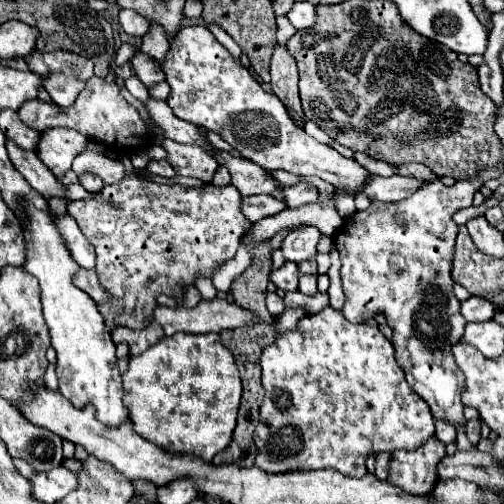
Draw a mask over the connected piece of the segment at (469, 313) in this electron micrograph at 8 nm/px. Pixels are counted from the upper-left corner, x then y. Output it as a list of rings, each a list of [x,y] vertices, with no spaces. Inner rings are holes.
[[[469,297],[461,303],[461,315],[467,321],[489,321],[493,319],[495,305],[489,305],[489,301],[481,301],[481,297]]]

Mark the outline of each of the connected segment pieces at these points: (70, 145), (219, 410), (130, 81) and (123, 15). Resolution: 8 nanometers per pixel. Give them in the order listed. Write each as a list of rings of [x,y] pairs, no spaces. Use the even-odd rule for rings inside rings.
[[[53,127],[49,131],[43,131],[37,157],[41,157],[53,175],[61,179],[71,169],[73,159],[87,149],[87,143],[89,139],[75,129]]]
[[[175,333],[159,339],[147,351],[129,359],[129,369],[123,375],[123,389],[123,401],[133,417],[137,433],[167,453],[187,453],[211,463],[211,459],[231,443],[241,399],[241,377],[233,355],[219,341],[219,335]]]
[[[132,76],[125,80],[125,87],[136,99],[141,102],[145,103],[149,99],[147,88],[136,76]]]
[[[131,9],[119,11],[119,23],[128,34],[139,37],[143,37],[150,26],[150,23],[142,15]]]

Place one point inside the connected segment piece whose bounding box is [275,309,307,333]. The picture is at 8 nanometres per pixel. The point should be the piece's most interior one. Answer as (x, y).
(291, 316)

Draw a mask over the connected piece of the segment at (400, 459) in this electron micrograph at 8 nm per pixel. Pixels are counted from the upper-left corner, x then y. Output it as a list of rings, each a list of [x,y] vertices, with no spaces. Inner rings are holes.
[[[435,435],[413,451],[395,451],[389,463],[387,483],[409,495],[429,495],[437,483],[437,465],[445,455],[445,443]]]

